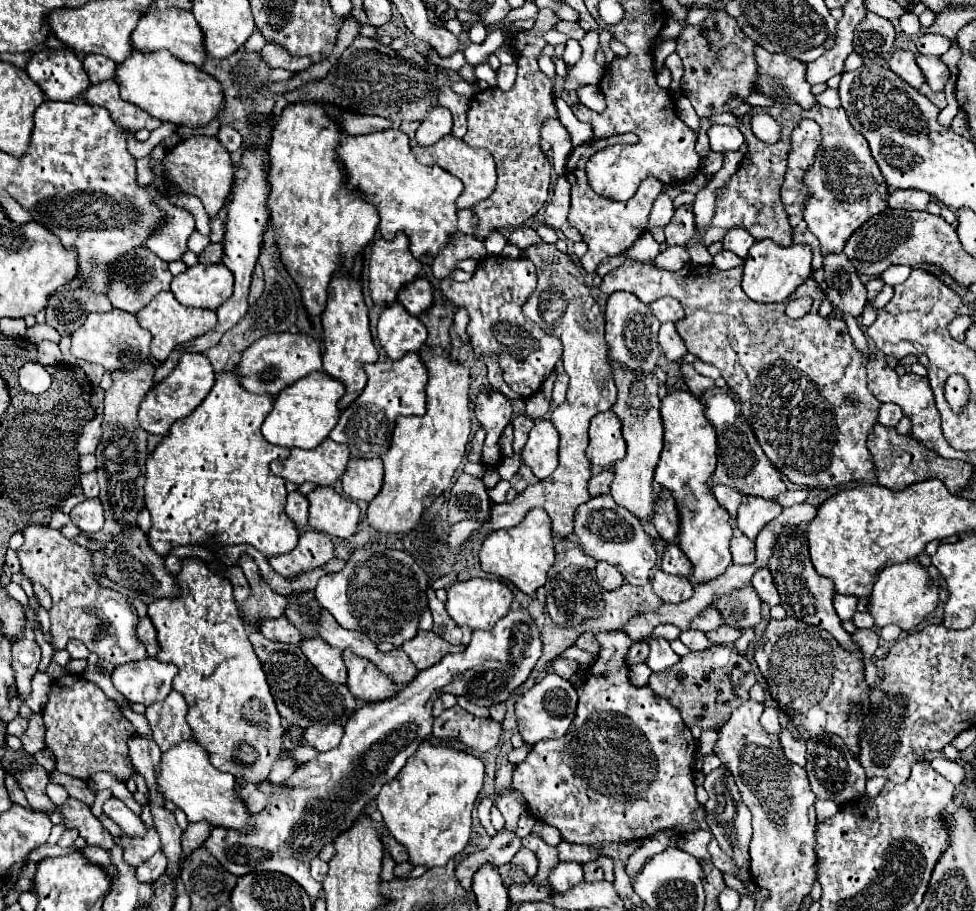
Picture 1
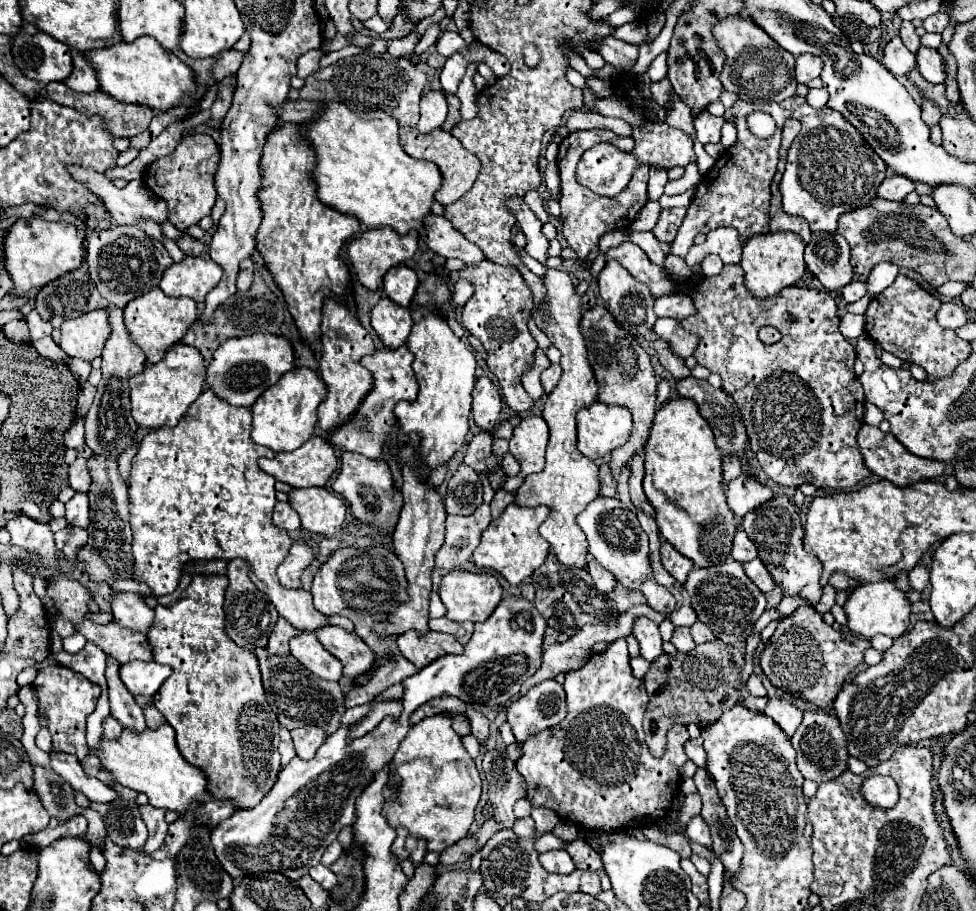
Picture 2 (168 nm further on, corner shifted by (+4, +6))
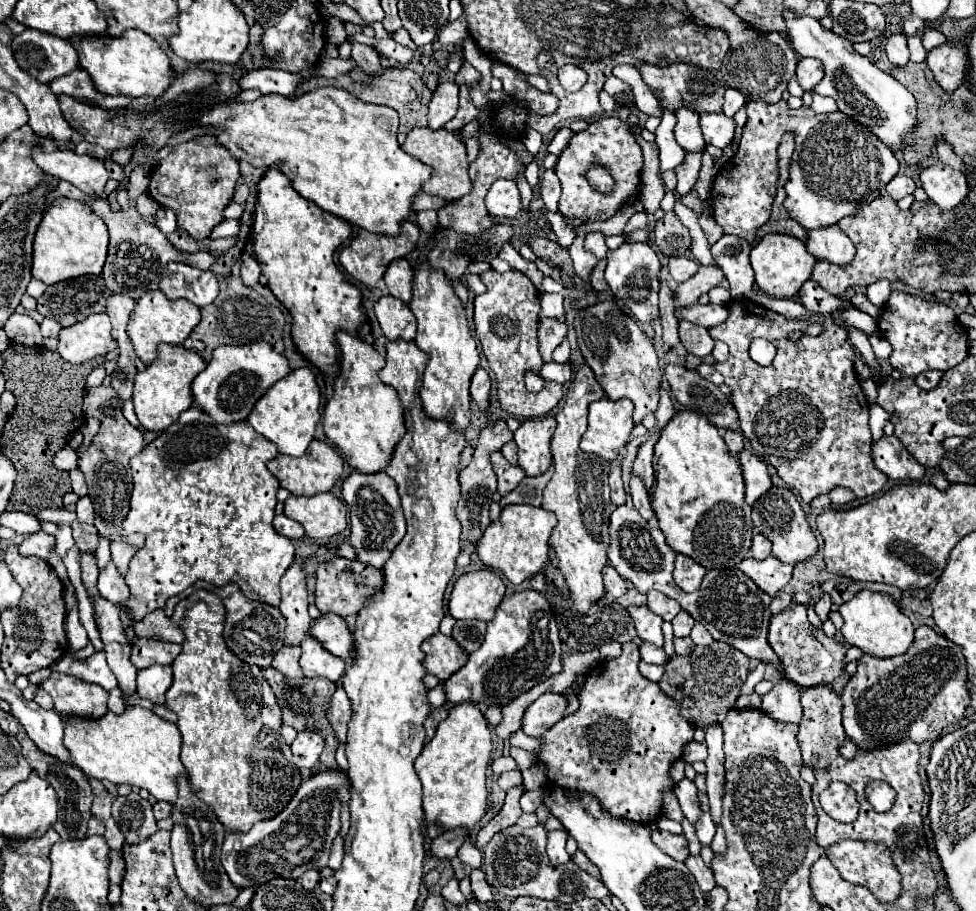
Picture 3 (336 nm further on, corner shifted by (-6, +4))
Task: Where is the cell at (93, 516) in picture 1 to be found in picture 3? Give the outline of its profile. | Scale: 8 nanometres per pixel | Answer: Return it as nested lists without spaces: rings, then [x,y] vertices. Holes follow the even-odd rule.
[[[84,496],[76,502],[76,516],[80,522],[86,522],[86,524],[94,522],[94,508],[92,508],[92,502],[88,496]]]

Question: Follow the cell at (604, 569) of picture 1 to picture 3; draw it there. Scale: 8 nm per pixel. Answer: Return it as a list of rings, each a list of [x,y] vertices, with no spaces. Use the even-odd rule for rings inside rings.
[[[606,566],[602,576],[604,576],[604,586],[606,586],[606,592],[610,598],[616,600],[626,592],[626,580],[612,566]]]

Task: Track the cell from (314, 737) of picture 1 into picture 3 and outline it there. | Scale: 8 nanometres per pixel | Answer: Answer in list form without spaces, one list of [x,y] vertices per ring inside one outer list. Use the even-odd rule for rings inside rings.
[[[298,732],[296,740],[290,744],[290,750],[294,754],[294,764],[300,770],[310,770],[316,766],[316,762],[320,760],[320,752],[322,752],[322,736],[314,734],[314,732]]]

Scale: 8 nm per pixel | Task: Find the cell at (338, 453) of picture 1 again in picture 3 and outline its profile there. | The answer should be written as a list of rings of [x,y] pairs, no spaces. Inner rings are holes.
[[[312,440],[306,454],[300,458],[292,458],[286,454],[278,454],[274,460],[266,462],[266,468],[272,472],[272,476],[278,478],[280,486],[286,488],[294,496],[314,496],[320,492],[328,492],[334,482],[342,474],[342,458],[326,444],[320,440]]]

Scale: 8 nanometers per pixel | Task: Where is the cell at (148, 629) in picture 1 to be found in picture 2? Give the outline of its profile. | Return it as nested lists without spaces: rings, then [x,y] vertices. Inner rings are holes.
[[[118,594],[112,600],[114,620],[130,630],[148,632],[154,622],[154,610],[146,606],[140,594]]]

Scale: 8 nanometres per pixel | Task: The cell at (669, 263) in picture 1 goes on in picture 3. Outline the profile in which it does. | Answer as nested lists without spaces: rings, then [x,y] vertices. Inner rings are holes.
[[[780,100],[776,104],[766,104],[766,102],[750,102],[746,104],[748,112],[748,122],[744,126],[742,138],[738,152],[730,162],[720,168],[714,186],[712,186],[712,210],[716,222],[724,228],[724,234],[732,234],[738,238],[748,240],[750,244],[756,242],[756,228],[760,228],[768,218],[772,210],[772,200],[774,200],[774,190],[776,190],[776,180],[778,180],[778,154],[776,148],[780,144],[780,138],[786,132],[794,134],[794,154],[790,162],[790,178],[786,182],[786,210],[792,220],[802,224],[808,230],[822,228],[822,226],[832,226],[844,216],[856,214],[860,206],[866,202],[872,202],[876,196],[880,196],[882,188],[898,174],[898,160],[892,154],[892,150],[876,136],[872,134],[866,126],[860,122],[854,122],[854,118],[842,114],[842,112],[832,112],[832,114],[816,114],[812,108],[798,108],[792,110],[788,108],[786,100]]]

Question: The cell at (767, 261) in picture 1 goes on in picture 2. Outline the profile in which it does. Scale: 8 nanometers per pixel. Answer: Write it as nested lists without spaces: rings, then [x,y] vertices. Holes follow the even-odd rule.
[[[770,232],[752,236],[742,248],[740,266],[744,270],[744,284],[750,294],[758,298],[776,296],[782,288],[796,284],[806,274],[804,262],[804,242],[792,232]]]

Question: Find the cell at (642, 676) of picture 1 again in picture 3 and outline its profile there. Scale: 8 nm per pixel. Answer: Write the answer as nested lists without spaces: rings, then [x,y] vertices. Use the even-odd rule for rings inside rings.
[[[640,662],[640,672],[642,672],[648,680],[660,682],[660,678],[662,678],[662,674],[664,674],[664,666],[662,666],[662,664],[646,664],[646,662]]]

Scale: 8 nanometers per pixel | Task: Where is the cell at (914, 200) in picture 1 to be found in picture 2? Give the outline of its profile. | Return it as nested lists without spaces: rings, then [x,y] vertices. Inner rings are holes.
[[[898,174],[886,178],[878,188],[878,196],[892,202],[902,202],[910,192],[914,192],[914,182]]]

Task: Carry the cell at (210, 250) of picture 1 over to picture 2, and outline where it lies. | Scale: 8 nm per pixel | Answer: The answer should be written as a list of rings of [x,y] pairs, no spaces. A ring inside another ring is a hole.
[[[184,234],[180,240],[178,240],[178,246],[180,250],[186,254],[186,256],[202,256],[204,254],[204,242],[202,240],[196,240],[188,234]]]

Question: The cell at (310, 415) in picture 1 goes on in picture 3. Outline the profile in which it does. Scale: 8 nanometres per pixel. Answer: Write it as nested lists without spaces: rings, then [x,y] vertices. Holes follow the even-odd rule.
[[[296,368],[286,378],[278,380],[256,402],[246,422],[266,440],[278,446],[286,456],[302,456],[314,438],[314,428],[320,420],[320,390],[310,368]]]

